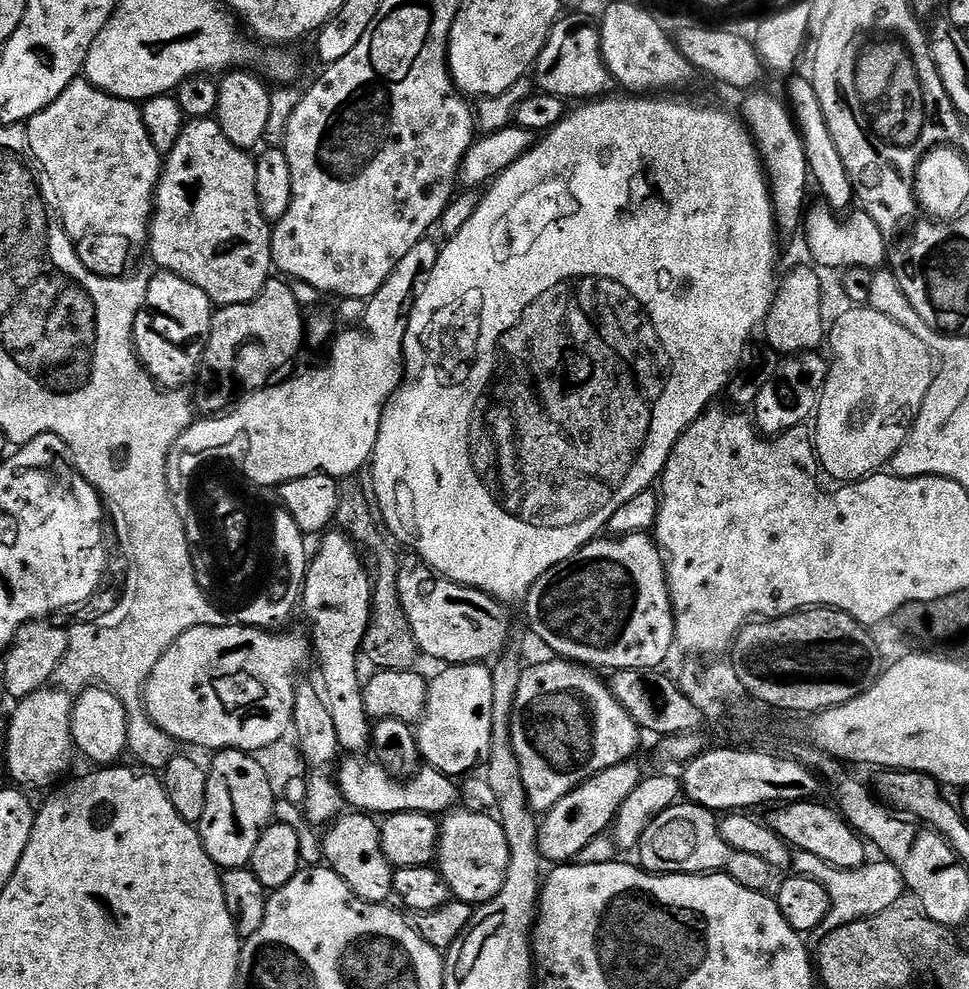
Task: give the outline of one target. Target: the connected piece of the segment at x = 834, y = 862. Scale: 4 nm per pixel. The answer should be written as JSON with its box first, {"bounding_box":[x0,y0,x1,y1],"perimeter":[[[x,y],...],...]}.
{"bounding_box":[766,802,869,870],"perimeter":[[[788,802],[777,807],[766,818],[766,824],[781,836],[797,853],[809,852],[821,860],[821,865],[830,868],[851,870],[861,868],[869,859],[865,841],[859,832],[848,824],[835,807],[827,808],[816,802]]]}

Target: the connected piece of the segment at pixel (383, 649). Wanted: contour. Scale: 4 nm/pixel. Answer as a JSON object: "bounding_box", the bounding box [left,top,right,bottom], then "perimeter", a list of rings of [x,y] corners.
{"bounding_box":[335,478,420,671],"perimeter":[[[346,478],[339,483],[339,504],[335,512],[335,523],[375,555],[377,570],[374,570],[372,613],[370,626],[361,644],[361,653],[365,661],[367,658],[375,669],[413,671],[417,667],[418,658],[420,659],[420,651],[397,594],[400,557],[398,558],[397,552],[388,542],[389,537],[381,530],[369,495],[367,498],[363,488],[357,482],[357,479]]]}

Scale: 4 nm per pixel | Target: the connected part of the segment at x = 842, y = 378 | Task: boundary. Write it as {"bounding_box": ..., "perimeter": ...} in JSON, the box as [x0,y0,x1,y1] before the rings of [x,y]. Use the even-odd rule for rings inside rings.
{"bounding_box":[814,306,934,482],"perimeter":[[[848,306],[844,310],[848,316],[840,312],[835,317],[835,320],[830,324],[830,331],[827,333],[826,340],[830,345],[832,343],[832,352],[836,357],[832,360],[832,369],[827,369],[826,379],[822,384],[822,395],[818,400],[818,417],[820,416],[820,425],[816,428],[816,436],[814,435],[814,456],[820,464],[833,476],[834,479],[840,480],[836,482],[855,482],[864,479],[866,476],[870,476],[881,471],[880,468],[889,463],[891,458],[901,446],[904,445],[904,440],[908,437],[909,425],[916,419],[916,414],[920,410],[920,403],[924,400],[924,397],[928,393],[928,387],[932,384],[934,379],[934,361],[931,356],[930,350],[926,348],[925,343],[921,339],[917,338],[908,330],[905,326],[900,326],[898,322],[892,318],[888,318],[886,314],[879,313],[878,310],[869,306]]]}

